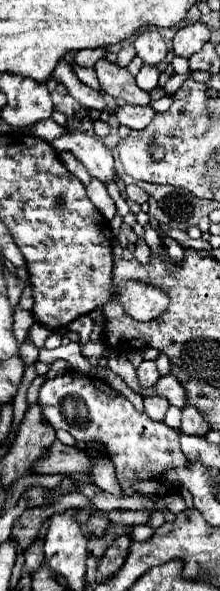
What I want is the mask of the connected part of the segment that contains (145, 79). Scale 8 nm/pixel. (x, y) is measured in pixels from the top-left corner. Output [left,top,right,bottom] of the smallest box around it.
[136,65,160,91]

